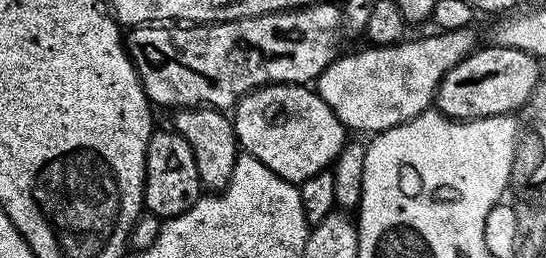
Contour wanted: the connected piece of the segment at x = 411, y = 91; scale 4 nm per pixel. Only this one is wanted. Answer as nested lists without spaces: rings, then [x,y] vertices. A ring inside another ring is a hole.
[[[474,28],[437,31],[424,38],[406,38],[391,46],[368,46],[358,54],[345,53],[316,81],[316,91],[343,125],[352,131],[377,134],[416,118],[431,107],[446,72],[477,47]]]

